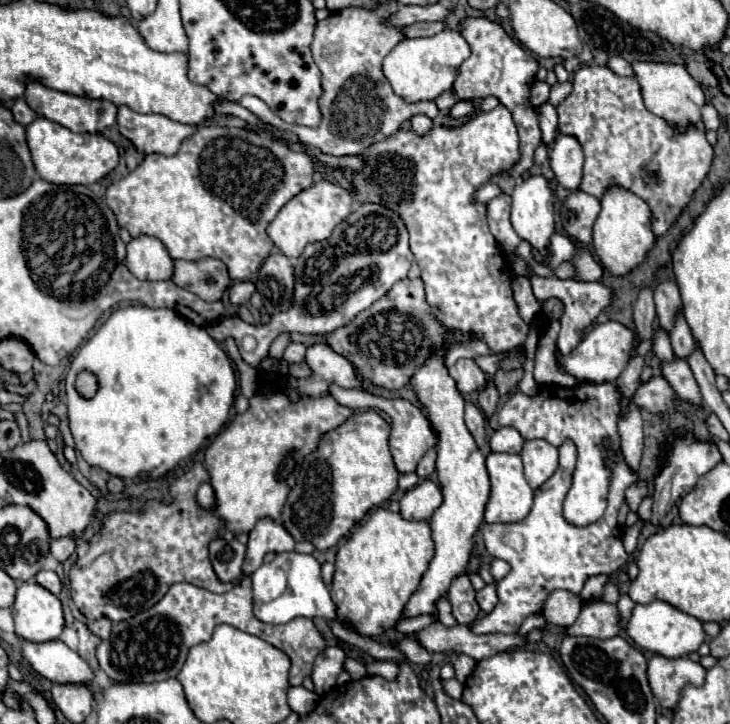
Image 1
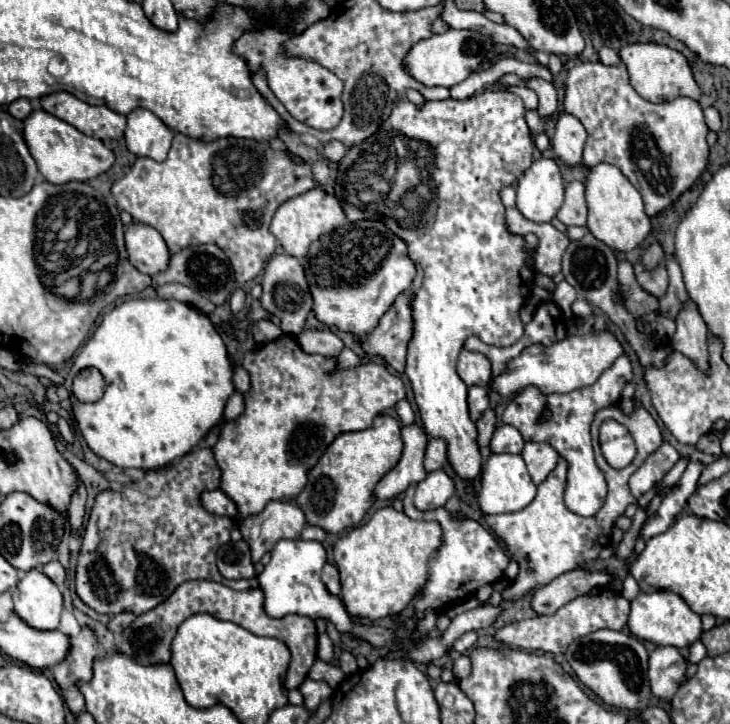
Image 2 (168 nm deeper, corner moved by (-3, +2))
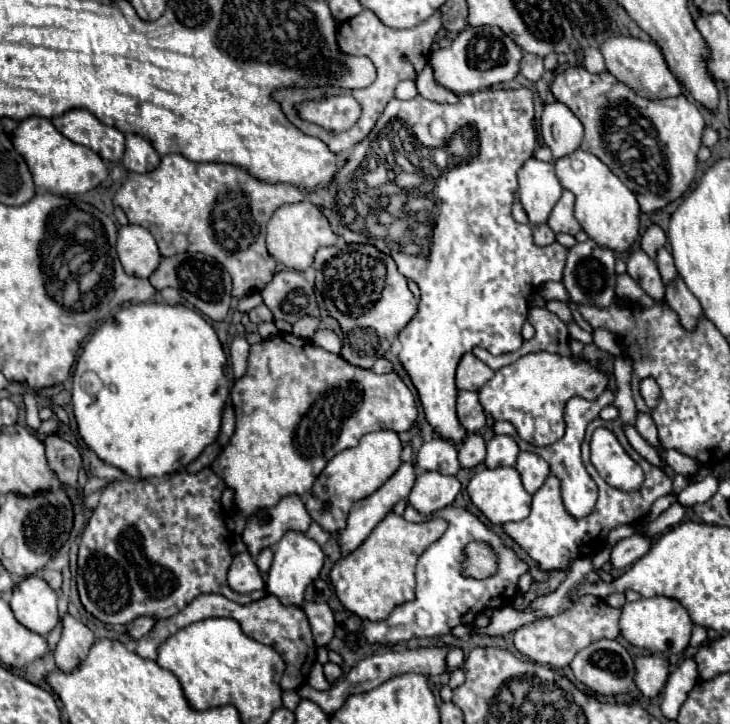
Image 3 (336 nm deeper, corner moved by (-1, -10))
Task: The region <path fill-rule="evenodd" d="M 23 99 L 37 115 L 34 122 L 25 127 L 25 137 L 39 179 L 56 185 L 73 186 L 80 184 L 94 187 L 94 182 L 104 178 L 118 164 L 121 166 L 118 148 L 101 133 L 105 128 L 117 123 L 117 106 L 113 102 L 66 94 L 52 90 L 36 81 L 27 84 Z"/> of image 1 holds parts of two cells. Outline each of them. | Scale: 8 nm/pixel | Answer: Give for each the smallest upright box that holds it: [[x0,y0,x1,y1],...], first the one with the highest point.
[[23,81,117,133],[25,117,121,187]]

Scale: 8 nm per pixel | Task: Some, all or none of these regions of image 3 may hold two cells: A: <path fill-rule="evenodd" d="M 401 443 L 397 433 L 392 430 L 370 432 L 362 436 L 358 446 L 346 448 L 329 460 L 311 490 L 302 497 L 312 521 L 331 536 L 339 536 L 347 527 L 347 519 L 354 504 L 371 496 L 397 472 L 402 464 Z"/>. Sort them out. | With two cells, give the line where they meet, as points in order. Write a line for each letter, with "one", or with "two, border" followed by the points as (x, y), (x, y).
A: one

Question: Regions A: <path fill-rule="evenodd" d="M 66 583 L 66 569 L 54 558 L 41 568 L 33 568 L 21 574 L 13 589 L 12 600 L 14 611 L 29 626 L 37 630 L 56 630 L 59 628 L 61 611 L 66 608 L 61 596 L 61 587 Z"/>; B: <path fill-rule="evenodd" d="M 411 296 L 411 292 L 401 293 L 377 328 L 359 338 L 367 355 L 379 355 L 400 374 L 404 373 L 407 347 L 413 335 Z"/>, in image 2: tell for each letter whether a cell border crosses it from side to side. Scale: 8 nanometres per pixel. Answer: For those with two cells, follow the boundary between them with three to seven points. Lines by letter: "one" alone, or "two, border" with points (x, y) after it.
A: two, border (41, 568), (49, 578), (61, 586)
B: one

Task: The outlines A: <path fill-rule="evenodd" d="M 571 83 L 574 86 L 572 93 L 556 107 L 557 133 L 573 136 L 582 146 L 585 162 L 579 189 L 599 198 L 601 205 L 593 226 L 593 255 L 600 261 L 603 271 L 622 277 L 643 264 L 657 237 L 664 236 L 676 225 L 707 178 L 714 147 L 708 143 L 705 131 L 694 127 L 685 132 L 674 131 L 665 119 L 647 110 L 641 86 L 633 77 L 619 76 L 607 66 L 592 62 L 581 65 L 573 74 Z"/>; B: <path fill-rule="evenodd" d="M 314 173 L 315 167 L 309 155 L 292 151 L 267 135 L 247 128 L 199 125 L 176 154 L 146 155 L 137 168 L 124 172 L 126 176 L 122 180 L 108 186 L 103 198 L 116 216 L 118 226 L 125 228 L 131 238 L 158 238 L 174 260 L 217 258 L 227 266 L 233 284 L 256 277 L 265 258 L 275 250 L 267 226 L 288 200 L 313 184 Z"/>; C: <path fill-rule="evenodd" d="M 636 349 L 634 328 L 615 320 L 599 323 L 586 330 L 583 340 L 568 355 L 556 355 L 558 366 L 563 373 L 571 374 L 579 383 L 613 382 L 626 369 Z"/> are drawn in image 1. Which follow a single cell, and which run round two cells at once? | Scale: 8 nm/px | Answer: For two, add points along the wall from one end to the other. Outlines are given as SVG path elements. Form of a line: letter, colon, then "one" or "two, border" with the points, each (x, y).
A: two, border (601, 199), (613, 185), (635, 193), (651, 212), (651, 229), (656, 237)
B: one
C: one

